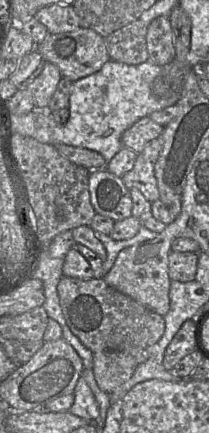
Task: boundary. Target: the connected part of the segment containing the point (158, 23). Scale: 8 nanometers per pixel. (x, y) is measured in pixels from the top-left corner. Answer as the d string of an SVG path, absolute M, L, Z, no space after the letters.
M157 17L149 24L146 46L148 50L147 61L164 66L175 59L173 33L169 17Z

